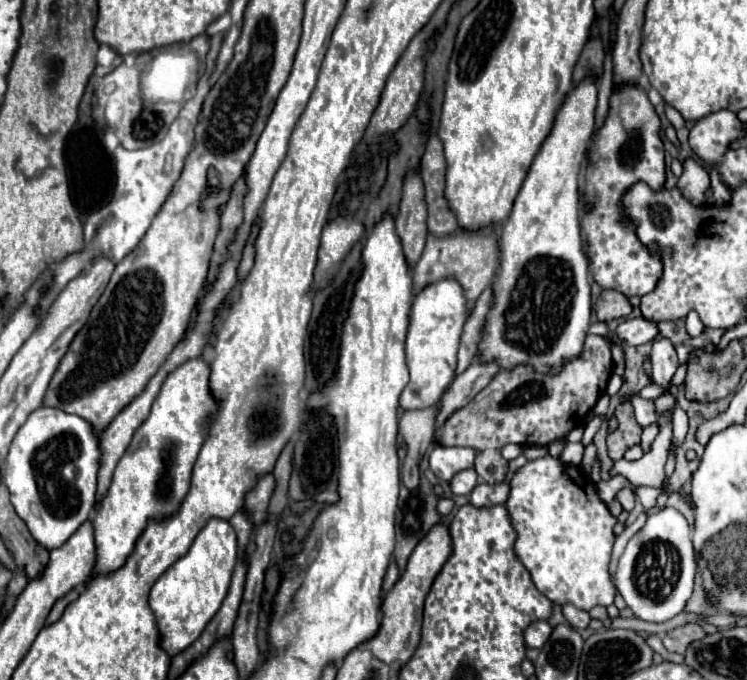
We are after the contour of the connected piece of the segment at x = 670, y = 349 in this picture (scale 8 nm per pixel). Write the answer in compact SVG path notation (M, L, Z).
M659 337L659 339L653 341L651 363L653 363L653 381L655 381L655 385L667 387L673 373L679 367L675 347L667 337Z

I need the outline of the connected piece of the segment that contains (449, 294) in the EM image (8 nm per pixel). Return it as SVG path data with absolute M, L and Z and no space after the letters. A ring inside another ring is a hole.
M445 277L437 283L425 285L411 309L411 323L407 331L407 367L411 373L411 381L401 393L401 407L407 409L425 409L437 403L451 383L457 367L457 351L463 335L463 327L467 321L467 297L463 287L453 277Z

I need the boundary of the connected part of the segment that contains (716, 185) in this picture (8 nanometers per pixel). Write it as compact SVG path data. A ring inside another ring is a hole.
M713 168L710 170L709 174L713 194L708 199L707 203L713 203L714 205L728 203L729 199L731 199L731 191L721 182L718 171Z

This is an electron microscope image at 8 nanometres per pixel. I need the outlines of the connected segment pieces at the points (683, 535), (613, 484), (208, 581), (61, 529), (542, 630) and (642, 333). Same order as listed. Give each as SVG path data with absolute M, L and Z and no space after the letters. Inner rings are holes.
M663 507L647 517L647 523L629 539L617 567L617 589L635 617L643 621L663 623L679 615L693 593L693 577L697 571L691 527L687 519L673 507Z
M617 475L617 477L609 479L609 481L599 481L599 483L595 483L597 497L599 497L605 505L609 505L609 503L613 501L613 495L621 489L621 485L629 485L629 481L627 481L625 477L621 477L621 475Z
M211 519L195 537L187 555L175 561L153 585L149 605L161 631L161 647L173 657L185 651L213 619L231 583L237 563L237 535L223 519Z
M39 407L33 411L27 421L15 433L9 453L1 465L1 479L5 481L11 503L19 517L27 523L35 541L45 549L61 547L81 523L85 523L95 509L95 491L97 491L97 469L99 469L99 437L93 433L93 427L69 413L61 413L59 409Z
M533 623L525 629L525 645L541 649L545 645L545 641L549 639L549 633L551 633L549 623Z
M643 317L639 319L627 319L623 321L615 331L609 331L605 339L613 345L617 341L625 341L629 345L643 345L657 335L657 325L653 321L645 321Z

